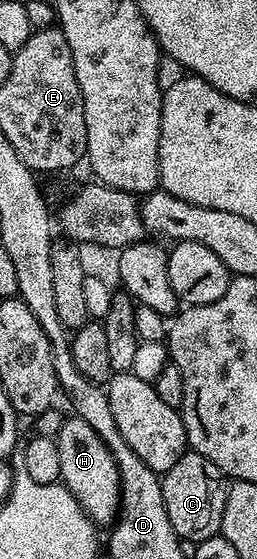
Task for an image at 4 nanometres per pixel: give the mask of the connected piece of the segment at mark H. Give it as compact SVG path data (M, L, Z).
M74 416L68 417L68 422L63 422L59 426L59 434L55 438L57 448L61 452L61 482L67 490L81 504L91 521L96 524L114 523L119 516L119 497L121 496L121 480L117 472L117 464L101 444L101 436L85 424L85 420Z

